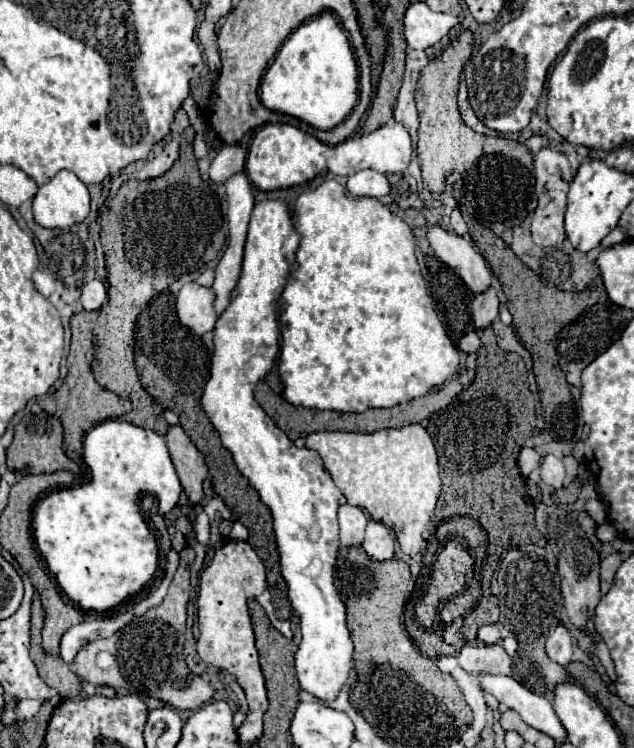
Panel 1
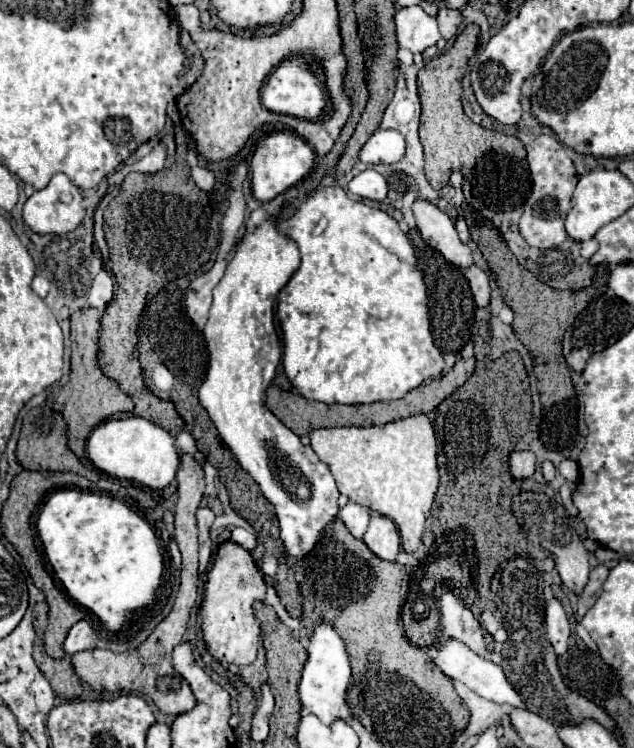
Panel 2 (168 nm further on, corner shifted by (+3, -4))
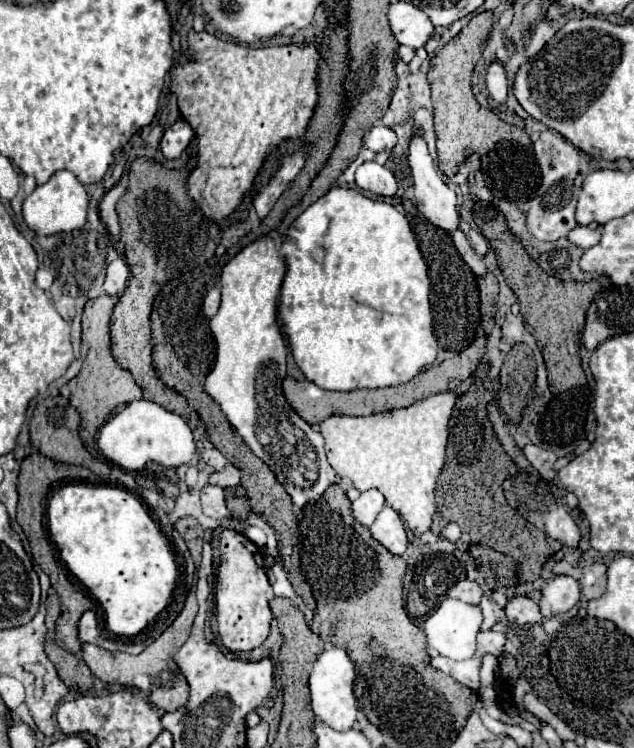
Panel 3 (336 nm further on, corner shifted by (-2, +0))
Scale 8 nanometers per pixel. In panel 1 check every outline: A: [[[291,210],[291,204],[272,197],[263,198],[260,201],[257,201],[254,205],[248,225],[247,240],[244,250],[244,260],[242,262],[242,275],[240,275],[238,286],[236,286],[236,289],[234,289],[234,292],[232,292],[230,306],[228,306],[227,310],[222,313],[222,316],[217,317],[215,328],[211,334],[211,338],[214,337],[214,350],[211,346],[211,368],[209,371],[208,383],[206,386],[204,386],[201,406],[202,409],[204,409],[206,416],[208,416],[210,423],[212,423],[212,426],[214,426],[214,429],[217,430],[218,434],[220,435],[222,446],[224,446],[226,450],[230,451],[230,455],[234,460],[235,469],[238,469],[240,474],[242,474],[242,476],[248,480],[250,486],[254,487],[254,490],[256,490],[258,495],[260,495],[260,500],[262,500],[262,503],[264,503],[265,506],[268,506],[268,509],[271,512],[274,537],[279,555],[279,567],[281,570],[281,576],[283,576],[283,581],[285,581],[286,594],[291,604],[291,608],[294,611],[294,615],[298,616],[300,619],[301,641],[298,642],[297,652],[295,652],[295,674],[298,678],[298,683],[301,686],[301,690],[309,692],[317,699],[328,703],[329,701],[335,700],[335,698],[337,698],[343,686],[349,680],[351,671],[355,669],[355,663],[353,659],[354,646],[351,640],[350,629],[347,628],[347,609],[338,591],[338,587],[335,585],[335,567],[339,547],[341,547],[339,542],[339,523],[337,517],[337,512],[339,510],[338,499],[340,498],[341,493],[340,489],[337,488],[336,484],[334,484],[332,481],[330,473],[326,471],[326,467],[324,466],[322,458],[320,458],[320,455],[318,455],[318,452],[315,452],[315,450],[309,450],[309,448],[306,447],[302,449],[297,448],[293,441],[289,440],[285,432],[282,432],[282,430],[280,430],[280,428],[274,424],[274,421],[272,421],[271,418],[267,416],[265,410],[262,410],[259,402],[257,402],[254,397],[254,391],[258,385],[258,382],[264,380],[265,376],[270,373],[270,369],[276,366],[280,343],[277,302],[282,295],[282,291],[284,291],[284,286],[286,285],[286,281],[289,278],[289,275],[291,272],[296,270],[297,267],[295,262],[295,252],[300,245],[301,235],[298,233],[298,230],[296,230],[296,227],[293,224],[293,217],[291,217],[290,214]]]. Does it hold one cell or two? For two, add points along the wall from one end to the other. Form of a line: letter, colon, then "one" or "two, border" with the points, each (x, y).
A: one

